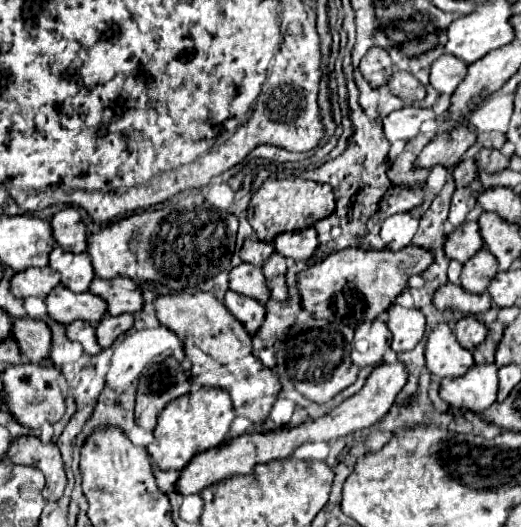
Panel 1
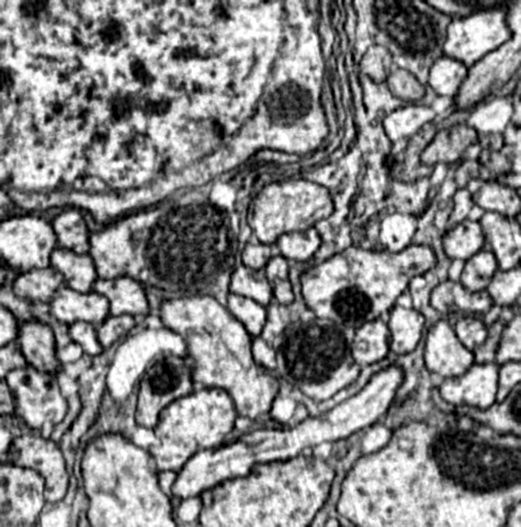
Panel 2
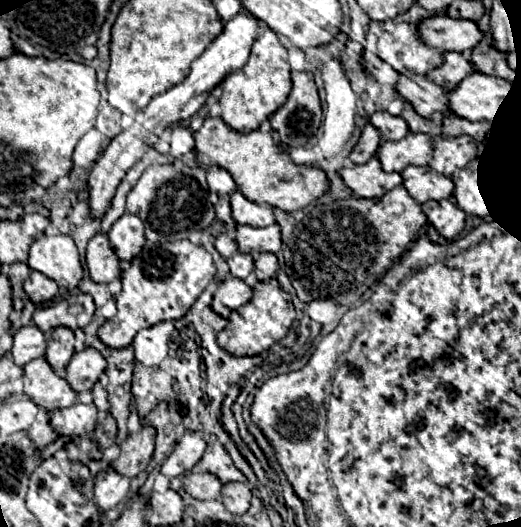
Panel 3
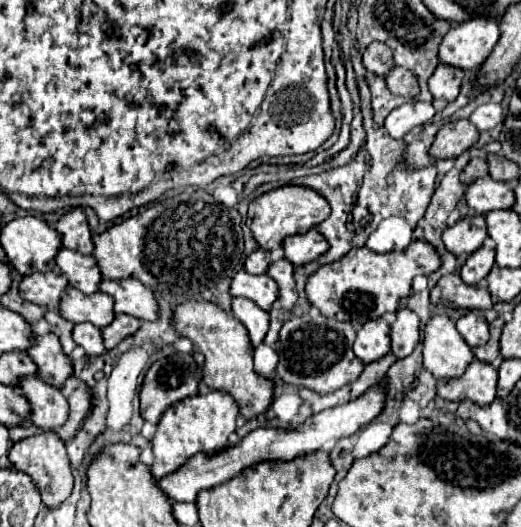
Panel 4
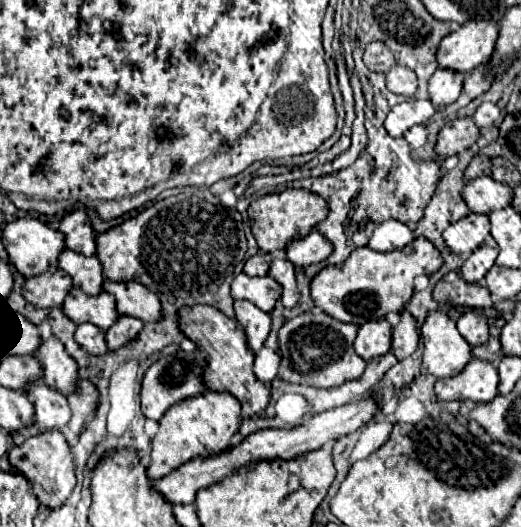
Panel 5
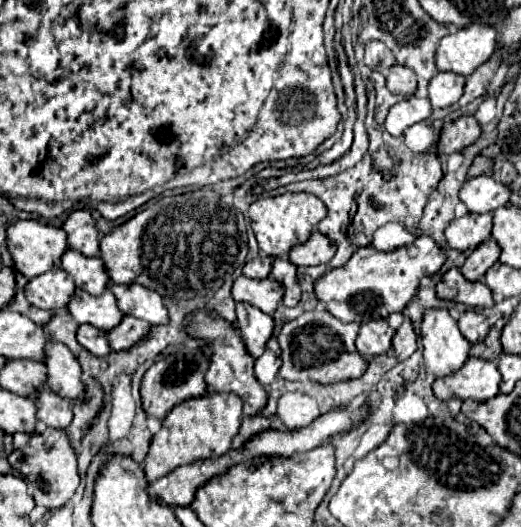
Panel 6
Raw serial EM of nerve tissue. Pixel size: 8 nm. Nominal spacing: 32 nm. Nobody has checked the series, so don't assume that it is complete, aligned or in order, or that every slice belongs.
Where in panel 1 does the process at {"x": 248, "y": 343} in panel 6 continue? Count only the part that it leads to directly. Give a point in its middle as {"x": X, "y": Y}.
{"x": 249, "y": 312}

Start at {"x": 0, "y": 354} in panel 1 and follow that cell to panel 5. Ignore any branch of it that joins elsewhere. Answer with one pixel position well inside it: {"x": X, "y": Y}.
{"x": 17, "y": 372}

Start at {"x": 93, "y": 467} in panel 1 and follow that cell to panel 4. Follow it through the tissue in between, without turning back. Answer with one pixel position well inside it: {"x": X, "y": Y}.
{"x": 127, "y": 510}

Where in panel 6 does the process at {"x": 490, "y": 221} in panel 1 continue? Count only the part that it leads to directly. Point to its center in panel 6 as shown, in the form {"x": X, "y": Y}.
{"x": 510, "y": 223}

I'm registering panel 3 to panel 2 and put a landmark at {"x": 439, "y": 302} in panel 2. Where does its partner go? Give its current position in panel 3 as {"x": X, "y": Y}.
{"x": 82, "y": 301}

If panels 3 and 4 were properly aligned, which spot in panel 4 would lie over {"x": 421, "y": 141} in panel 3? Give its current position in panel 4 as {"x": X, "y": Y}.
{"x": 64, "y": 310}

